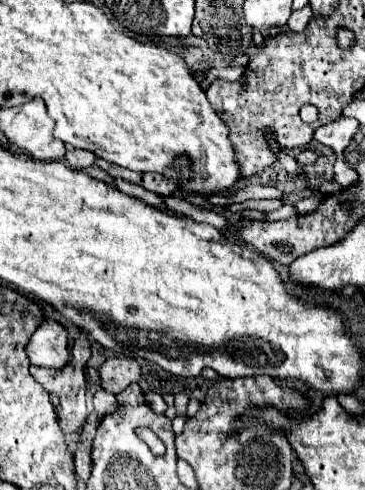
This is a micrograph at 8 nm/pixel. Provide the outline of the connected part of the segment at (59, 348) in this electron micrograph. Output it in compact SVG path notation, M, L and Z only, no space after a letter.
M45 319L41 327L33 333L27 355L33 365L43 365L49 369L63 369L69 363L69 341L67 331L53 319Z

